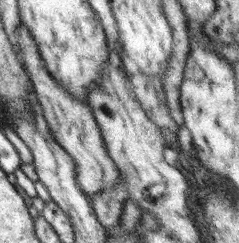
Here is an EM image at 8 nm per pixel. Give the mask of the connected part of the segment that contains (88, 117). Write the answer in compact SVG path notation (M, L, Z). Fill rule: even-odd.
M20 24L18 43L24 68L30 76L35 97L41 106L42 115L47 121L49 130L56 143L73 159L75 173L77 173L77 185L89 199L93 195L97 195L97 192L113 189L117 185L120 171L107 152L101 134L102 130L96 123L92 108L89 104L78 100L76 96L72 96L47 72L42 56L36 49L36 44L31 41L31 33L24 24Z

